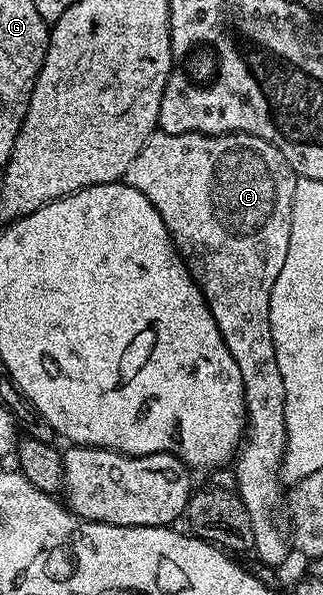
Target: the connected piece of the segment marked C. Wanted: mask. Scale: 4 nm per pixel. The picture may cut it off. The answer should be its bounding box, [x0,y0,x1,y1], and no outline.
[124,132,298,566]

